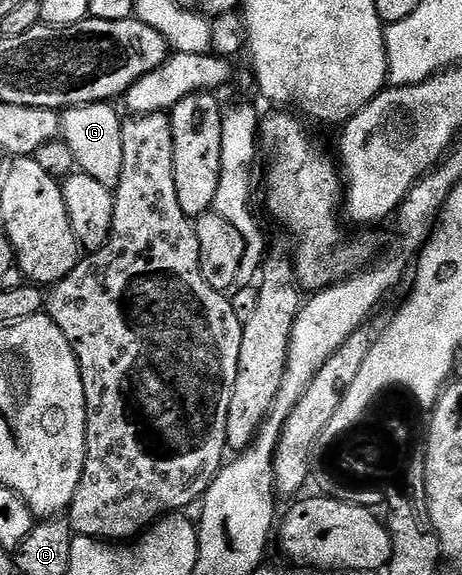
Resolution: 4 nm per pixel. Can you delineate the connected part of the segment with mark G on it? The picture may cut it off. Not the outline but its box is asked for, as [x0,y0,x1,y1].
[61,102,125,188]

